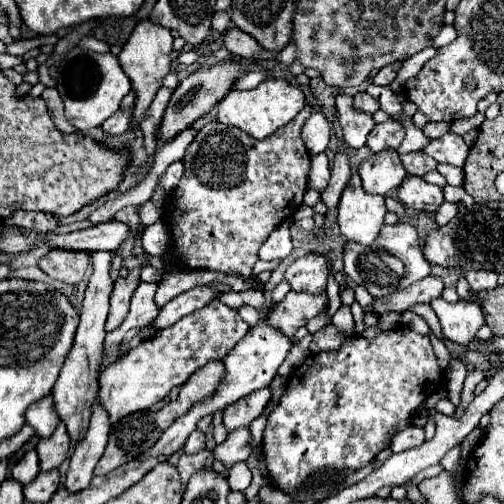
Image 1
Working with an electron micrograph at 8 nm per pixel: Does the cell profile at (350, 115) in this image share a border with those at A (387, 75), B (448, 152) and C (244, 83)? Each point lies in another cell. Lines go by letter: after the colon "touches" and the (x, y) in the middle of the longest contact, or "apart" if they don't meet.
A: apart
B: apart
C: apart

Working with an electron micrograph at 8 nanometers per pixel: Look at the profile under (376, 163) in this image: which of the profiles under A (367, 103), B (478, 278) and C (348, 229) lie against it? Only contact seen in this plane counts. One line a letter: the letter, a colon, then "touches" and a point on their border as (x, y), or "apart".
A: apart
B: apart
C: touches (366, 191)

